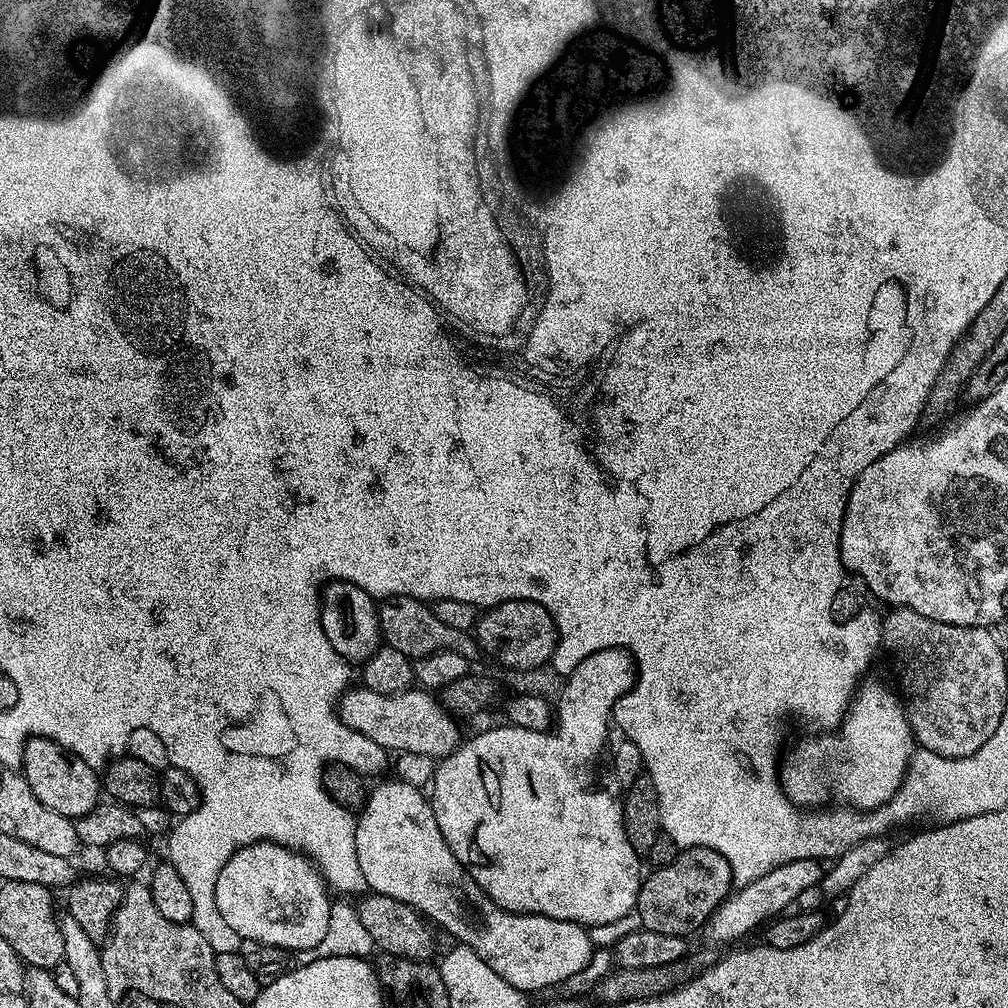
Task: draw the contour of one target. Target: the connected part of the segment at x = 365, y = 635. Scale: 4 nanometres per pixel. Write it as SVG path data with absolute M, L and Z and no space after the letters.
M329 580L324 585L320 593L320 621L324 631L324 639L330 642L330 646L343 660L351 662L353 665L363 665L365 660L382 647L382 637L380 634L380 613L377 601L369 592L354 586L345 580Z

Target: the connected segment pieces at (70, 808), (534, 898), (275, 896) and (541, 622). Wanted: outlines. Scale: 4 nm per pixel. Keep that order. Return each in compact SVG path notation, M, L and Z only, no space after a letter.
M44 736L29 738L24 744L22 774L38 802L58 810L58 814L79 818L90 814L102 800L102 780L93 765L83 755L65 750Z
M623 648L598 650L576 664L576 669L568 673L566 683L568 685L560 692L560 701L554 704L554 727L551 730L539 732L515 726L488 728L485 732L480 732L477 736L470 737L469 740L467 737L457 744L449 756L443 757L437 763L440 765L437 766L436 777L432 780L430 803L432 813L435 814L438 822L438 830L442 830L442 838L446 846L450 846L454 858L458 858L458 862L471 874L474 882L478 882L478 886L482 886L484 893L505 912L529 912L585 926L612 924L615 920L622 919L627 912L631 913L636 907L636 895L640 892L642 879L642 871L640 872L642 860L636 855L634 846L630 846L630 838L626 838L624 805L618 792L616 796L617 785L611 775L608 775L609 777L599 776L596 773L596 759L599 758L600 747L603 746L604 739L608 736L608 724L610 728L613 706L618 702L618 698L636 683L636 665Z
M257 842L239 848L222 866L216 883L216 905L226 918L226 926L243 939L299 950L318 946L326 934L333 906L327 891L323 875L307 855L283 844Z
M507 600L493 604L477 619L474 625L474 639L481 653L493 656L508 668L528 672L549 663L556 648L556 623L540 604L529 600Z

